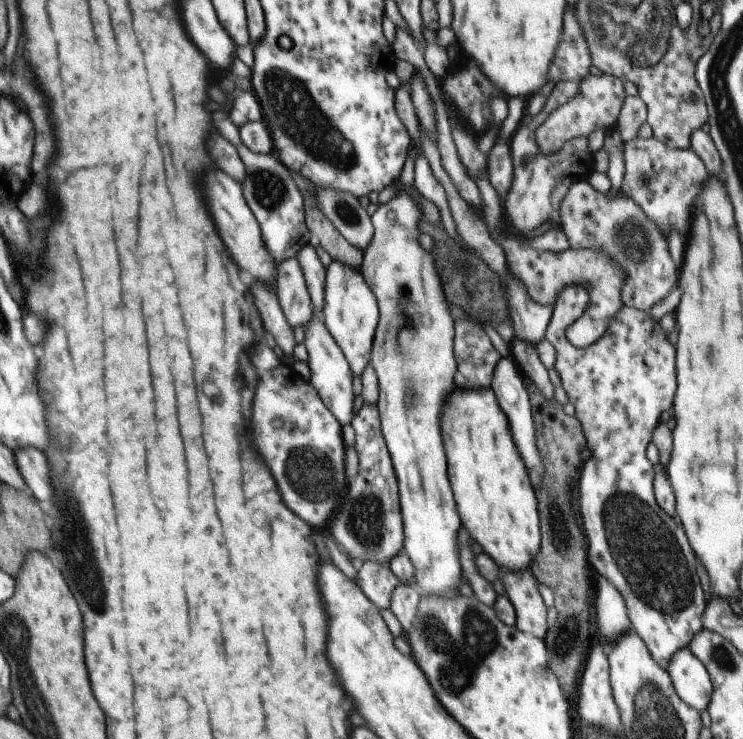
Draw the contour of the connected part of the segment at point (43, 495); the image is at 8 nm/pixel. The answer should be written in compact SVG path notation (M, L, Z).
M27 446L14 449L13 455L20 474L28 484L29 492L42 502L50 500L52 486L50 486L50 472L44 454L38 448Z

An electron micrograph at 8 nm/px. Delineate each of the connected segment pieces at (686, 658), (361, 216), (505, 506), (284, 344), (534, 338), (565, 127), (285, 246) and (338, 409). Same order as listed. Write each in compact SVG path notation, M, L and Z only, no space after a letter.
M689 647L677 650L666 669L678 696L688 706L697 708L699 712L708 708L713 684L706 667Z
M315 186L317 205L352 246L364 252L373 239L371 217L350 193Z
M456 388L442 408L442 438L448 456L448 478L454 500L470 536L486 550L501 569L530 569L531 560L541 545L540 516L536 492L518 448L512 440L506 414L496 402L490 388Z
M254 286L252 292L254 292L256 308L260 310L266 330L276 338L276 344L280 346L284 354L292 355L294 346L297 344L294 339L294 328L286 320L276 292L268 286L266 288Z
M510 271L505 274L505 296L515 338L528 341L536 347L546 334L555 301L548 306L535 303L522 280L517 279Z
M602 73L601 76L585 76L579 84L577 95L571 98L566 104L557 106L554 112L548 116L537 129L535 137L537 140L538 154L555 153L560 150L566 141L576 137L587 137L597 127L605 129L616 128L615 122L619 118L621 106L625 101L624 81Z
M214 112L214 126L216 130L228 138L236 150L240 152L240 158L246 166L246 178L244 178L244 198L250 206L250 210L254 212L260 228L262 228L262 236L266 242L269 255L277 262L277 266L286 259L296 257L304 246L314 241L311 232L305 223L305 206L303 203L303 194L297 187L289 168L275 155L275 153L256 154L250 152L240 136L238 136L238 128L230 122L228 114L224 112Z
M315 310L313 317L307 324L308 330L305 331L306 337L304 344L308 351L309 382L314 385L322 402L336 417L336 420L342 426L350 425L355 415L354 400L356 400L356 394L353 389L353 372L342 349L336 344L330 332L328 332L325 322L322 319L322 312L319 313Z

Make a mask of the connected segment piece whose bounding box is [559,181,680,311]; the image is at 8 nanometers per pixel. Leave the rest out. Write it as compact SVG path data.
M577 181L569 186L559 206L560 229L564 231L573 249L591 249L609 254L625 272L621 284L621 299L624 305L650 311L654 304L666 298L679 279L679 267L672 261L668 251L667 236L659 226L646 216L643 208L630 196L617 193L612 198L598 192L588 181Z

